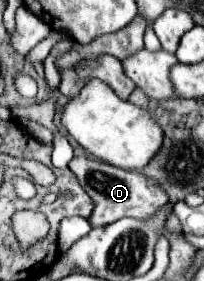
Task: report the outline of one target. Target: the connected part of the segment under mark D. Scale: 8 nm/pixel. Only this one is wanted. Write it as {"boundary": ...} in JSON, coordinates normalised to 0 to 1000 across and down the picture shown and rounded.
{"boundary":[[[422,552],[363,559],[333,580],[333,594],[373,623],[392,665],[461,708],[471,737],[441,772],[451,808],[500,808],[500,801],[529,801],[598,772],[735,779],[735,765],[755,765],[755,751],[794,744],[824,722],[824,694],[794,680],[794,665],[775,665],[775,651],[755,651],[755,637],[735,637],[696,616],[578,601],[559,587],[520,587],[480,566],[422,559]]]}

